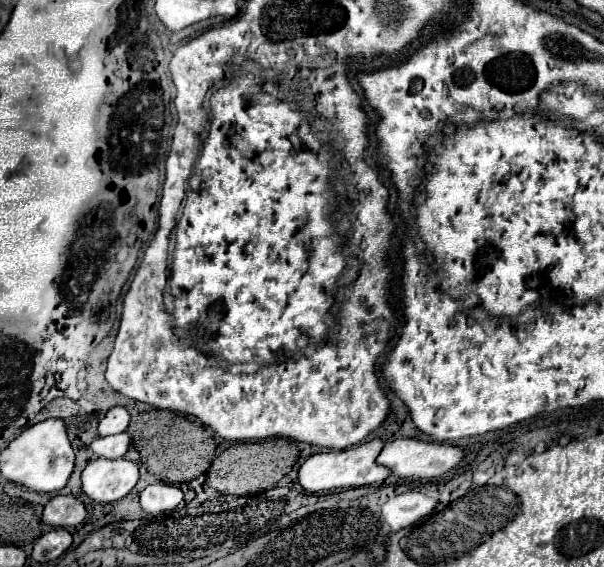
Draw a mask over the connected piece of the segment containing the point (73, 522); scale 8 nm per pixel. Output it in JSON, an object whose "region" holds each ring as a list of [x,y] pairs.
{"region":[[[53,496],[43,510],[43,522],[55,528],[75,528],[85,516],[85,506],[73,496]]]}

